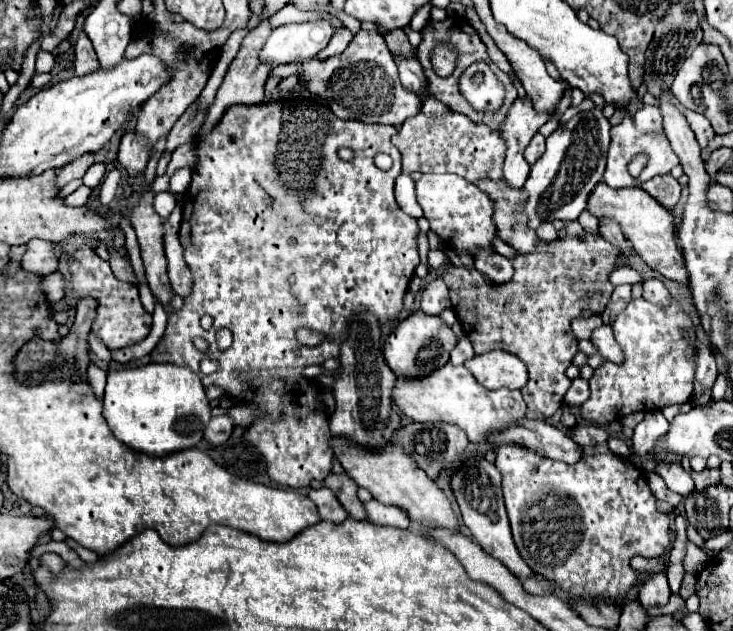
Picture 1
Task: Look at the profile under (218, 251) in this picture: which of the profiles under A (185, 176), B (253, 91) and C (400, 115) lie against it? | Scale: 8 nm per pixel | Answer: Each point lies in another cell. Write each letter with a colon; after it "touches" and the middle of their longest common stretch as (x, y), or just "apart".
A: touches (190, 183)
B: touches (226, 109)
C: touches (351, 119)

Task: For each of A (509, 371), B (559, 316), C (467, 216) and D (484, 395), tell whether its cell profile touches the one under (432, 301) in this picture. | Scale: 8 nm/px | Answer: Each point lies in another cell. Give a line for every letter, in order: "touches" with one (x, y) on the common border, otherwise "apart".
A: apart
B: touches (448, 291)
C: apart
D: apart

